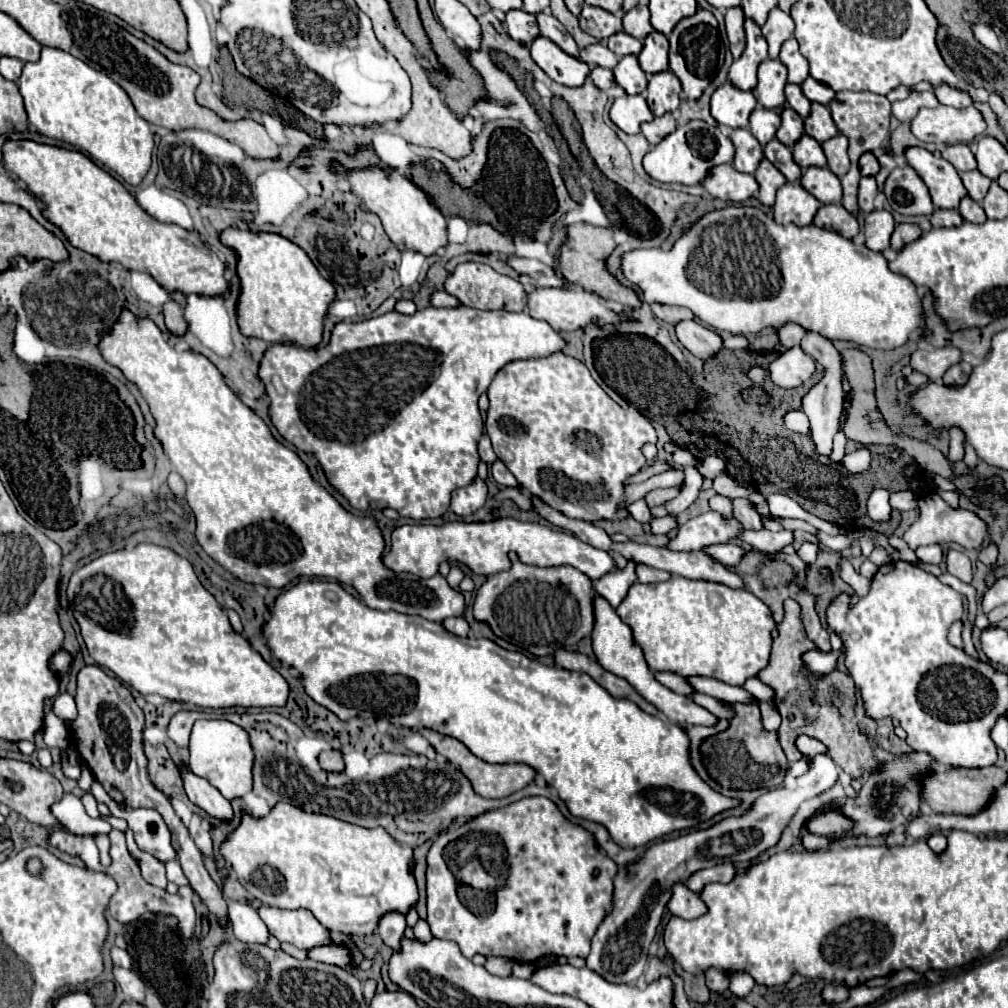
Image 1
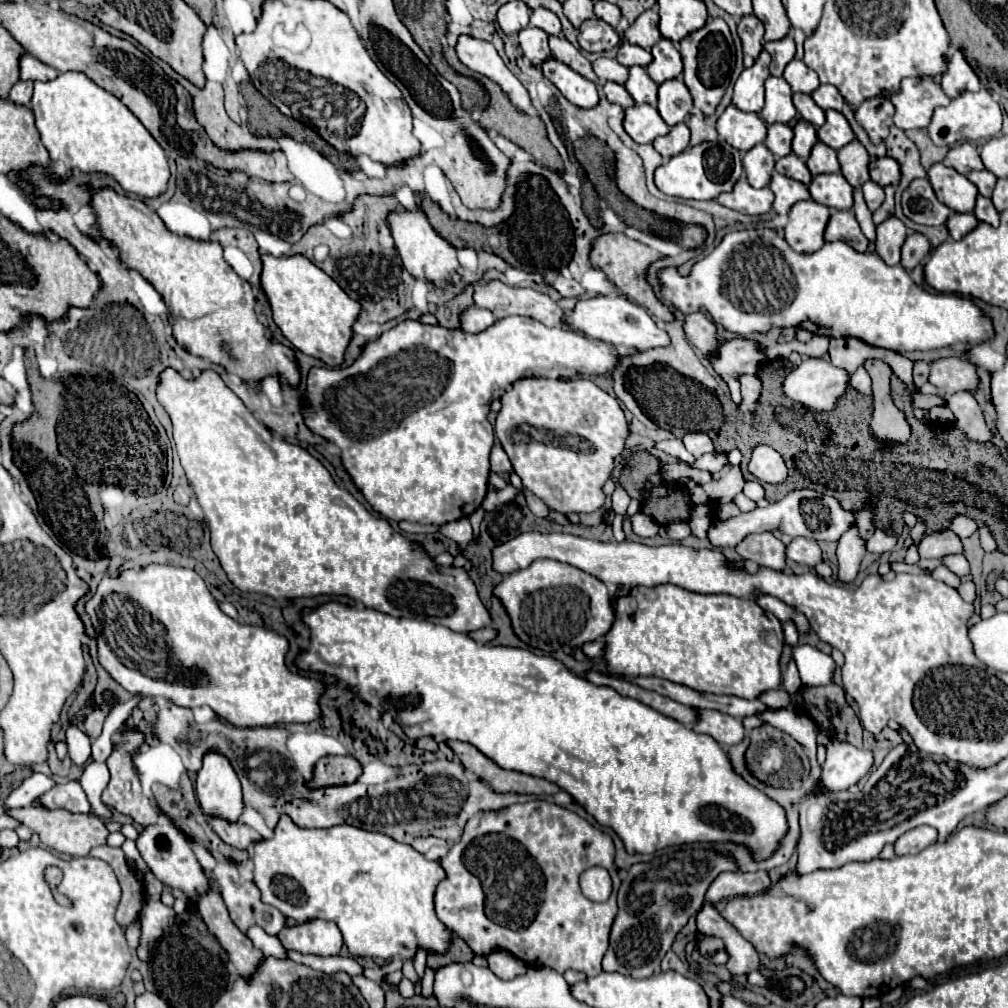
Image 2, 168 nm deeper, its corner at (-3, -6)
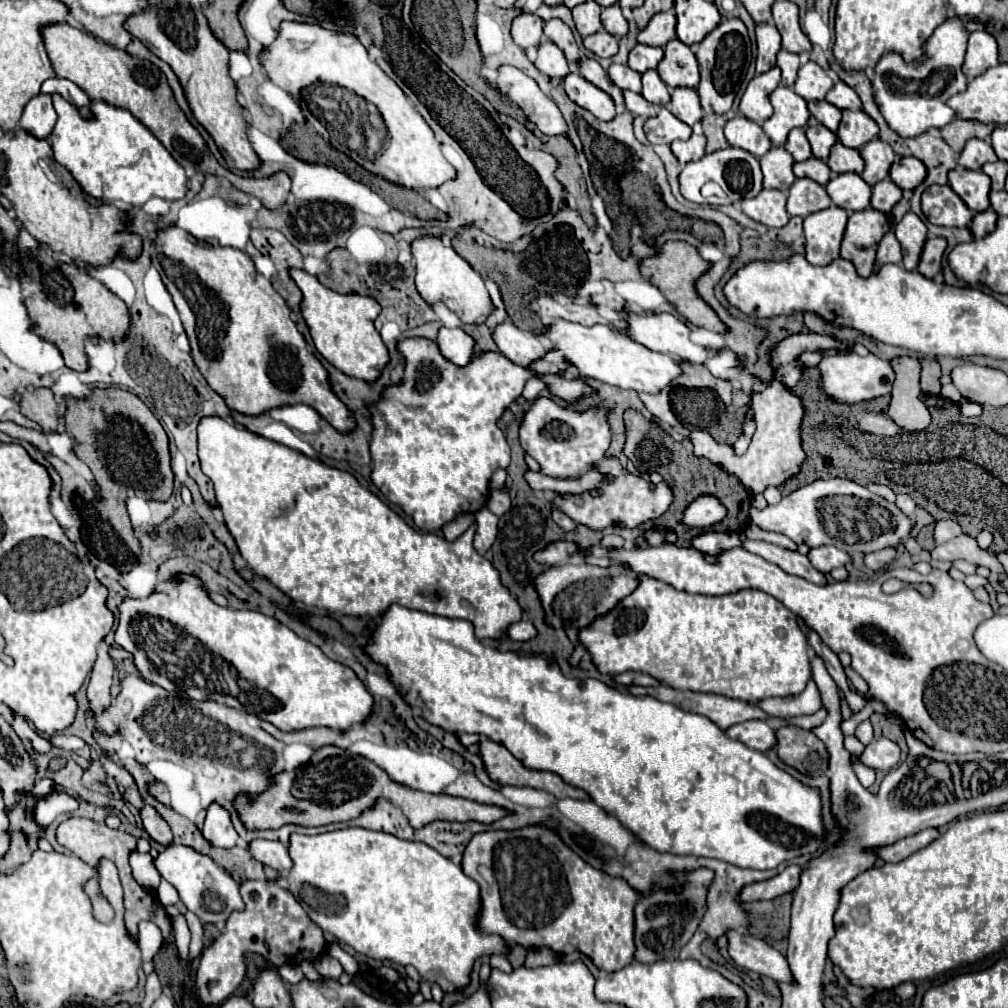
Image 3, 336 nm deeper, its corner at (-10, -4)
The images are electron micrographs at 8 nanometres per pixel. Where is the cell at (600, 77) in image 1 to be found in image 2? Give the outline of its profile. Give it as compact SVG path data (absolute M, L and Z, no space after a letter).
M606 82L606 84L604 84L604 94L606 94L606 98L608 98L610 102L620 104L620 106L624 106L624 108L628 108L628 106L634 104L634 102L632 102L632 96L630 96L630 94L626 92L626 88L620 86L620 84Z

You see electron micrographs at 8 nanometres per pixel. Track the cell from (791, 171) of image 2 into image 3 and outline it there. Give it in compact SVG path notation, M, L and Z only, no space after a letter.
M813 156L803 160L803 162L795 162L793 172L797 178L811 178L821 186L825 186L827 180L831 178L831 170L827 168L827 164L819 158L813 158Z

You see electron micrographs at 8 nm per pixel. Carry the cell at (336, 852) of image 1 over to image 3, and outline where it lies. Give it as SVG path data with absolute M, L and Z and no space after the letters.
M343 828L315 836L293 832L289 838L289 856L293 866L285 872L285 880L291 884L285 890L323 932L349 944L363 956L373 960L393 960L401 966L413 964L421 978L437 982L449 992L463 988L469 982L475 958L507 952L507 944L501 936L479 934L475 928L475 916L479 914L479 884L465 876L461 866L423 842L401 840L367 828Z

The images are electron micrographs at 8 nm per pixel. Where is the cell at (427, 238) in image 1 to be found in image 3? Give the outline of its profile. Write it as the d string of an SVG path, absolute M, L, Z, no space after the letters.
M421 236L411 244L417 276L415 284L429 304L443 302L449 310L453 310L463 324L481 324L489 316L493 304L483 284L483 278L471 268L467 260L463 260L451 246L445 246L439 236Z

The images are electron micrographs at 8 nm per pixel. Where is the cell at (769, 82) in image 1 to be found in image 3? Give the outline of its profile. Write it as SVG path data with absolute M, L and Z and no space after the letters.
M777 86L771 94L771 104L775 108L773 116L767 118L761 126L775 146L783 146L787 142L787 134L791 128L803 128L807 124L807 102L789 86Z

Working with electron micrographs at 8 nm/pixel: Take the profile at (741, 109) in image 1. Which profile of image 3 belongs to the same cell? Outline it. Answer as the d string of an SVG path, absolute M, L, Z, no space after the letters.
M735 116L727 122L725 138L731 146L743 148L751 152L755 158L763 156L773 146L769 136L763 132L763 128L745 116Z

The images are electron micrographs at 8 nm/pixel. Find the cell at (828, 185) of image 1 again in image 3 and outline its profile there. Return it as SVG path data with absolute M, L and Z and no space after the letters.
M855 172L833 174L827 184L827 194L843 210L863 210L869 206L871 186Z

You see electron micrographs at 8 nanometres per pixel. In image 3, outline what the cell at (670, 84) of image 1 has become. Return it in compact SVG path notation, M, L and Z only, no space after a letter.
M675 88L671 92L669 110L673 116L677 116L687 126L693 126L695 122L701 120L701 104L693 88Z

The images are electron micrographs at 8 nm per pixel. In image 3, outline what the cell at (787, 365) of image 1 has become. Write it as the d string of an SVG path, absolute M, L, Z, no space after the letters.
M843 354L843 356L825 356L819 362L821 372L821 390L825 396L829 396L837 404L855 404L861 400L871 400L883 394L891 392L891 380L893 372L889 362L877 358L875 354L857 356L857 354Z

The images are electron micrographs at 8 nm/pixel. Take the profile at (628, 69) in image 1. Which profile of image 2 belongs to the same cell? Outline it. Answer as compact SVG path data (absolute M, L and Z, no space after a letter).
M632 66L630 68L630 76L628 76L624 86L630 92L630 96L636 100L636 104L646 102L650 106L656 106L658 84L652 82L652 78L648 78L648 72L642 66Z

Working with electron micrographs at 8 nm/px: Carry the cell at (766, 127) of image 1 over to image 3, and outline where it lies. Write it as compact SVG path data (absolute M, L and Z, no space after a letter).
M793 128L787 136L787 142L785 142L785 150L797 160L807 160L811 158L811 148L809 148L809 142L805 138L805 130L803 128Z

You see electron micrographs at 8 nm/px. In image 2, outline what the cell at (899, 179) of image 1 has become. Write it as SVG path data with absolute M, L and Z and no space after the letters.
M926 178L914 180L904 190L902 210L910 220L914 220L916 224L926 224L926 226L942 226L942 224L946 224L948 216L952 214L952 210L936 198L936 194Z

